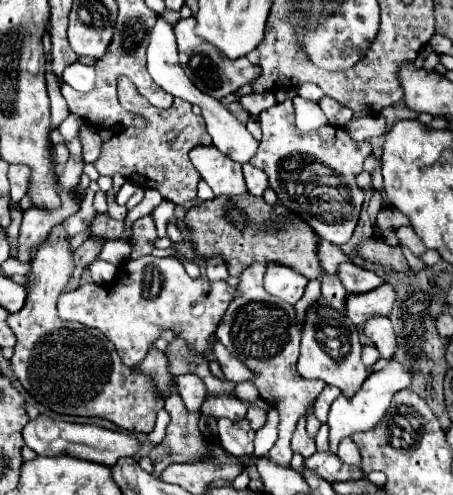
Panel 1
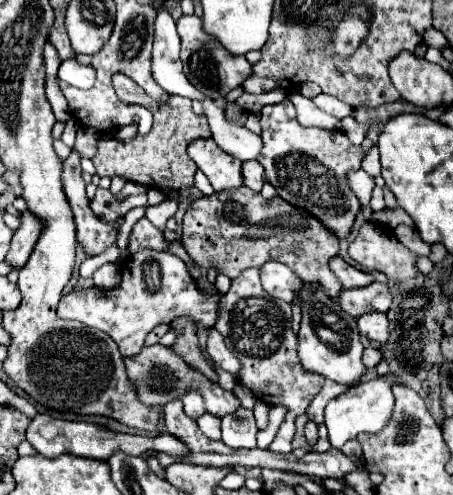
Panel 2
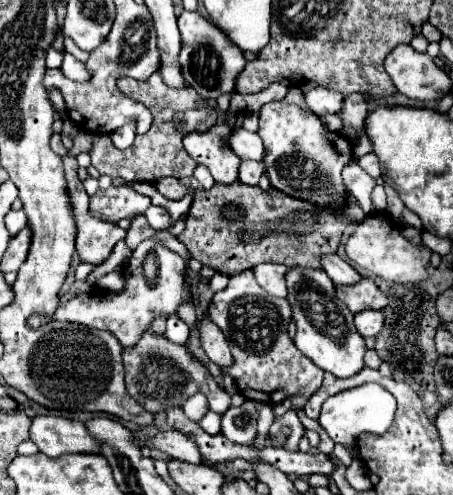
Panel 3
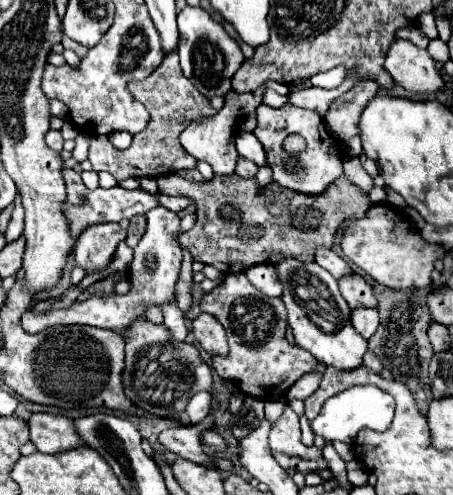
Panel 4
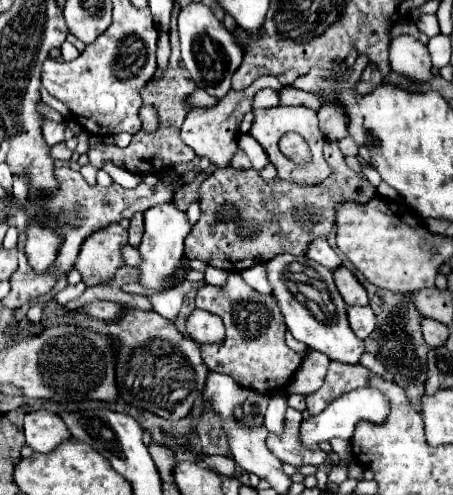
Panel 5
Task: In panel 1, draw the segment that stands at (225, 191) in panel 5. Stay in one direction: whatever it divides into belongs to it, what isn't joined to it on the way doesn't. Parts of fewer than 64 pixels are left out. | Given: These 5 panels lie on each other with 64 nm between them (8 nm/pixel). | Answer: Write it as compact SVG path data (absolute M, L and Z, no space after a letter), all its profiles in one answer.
M250 192L240 196L216 196L214 200L192 206L186 212L184 222L188 236L194 242L194 252L204 260L222 256L230 276L238 276L254 262L278 262L300 272L302 276L308 276L308 280L318 278L322 284L324 300L332 308L342 312L346 290L340 284L338 276L328 274L318 260L320 236L302 216L298 216L296 212L288 212L282 202L268 204L264 202L264 198L252 196Z

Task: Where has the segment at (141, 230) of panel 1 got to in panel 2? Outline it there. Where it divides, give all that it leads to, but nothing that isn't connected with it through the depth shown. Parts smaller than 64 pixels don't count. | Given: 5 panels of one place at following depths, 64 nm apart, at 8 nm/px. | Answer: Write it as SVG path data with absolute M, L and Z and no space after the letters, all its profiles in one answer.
M140 218L132 232L130 232L130 238L128 238L128 248L130 248L130 254L136 254L138 248L156 248L156 250L168 250L170 242L166 242L164 234L154 228L146 218Z

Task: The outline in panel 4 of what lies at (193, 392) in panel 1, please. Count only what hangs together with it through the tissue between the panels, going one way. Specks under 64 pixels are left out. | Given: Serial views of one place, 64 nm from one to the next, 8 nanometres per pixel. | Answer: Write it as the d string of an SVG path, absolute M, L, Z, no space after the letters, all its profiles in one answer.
M198 392L196 396L192 396L192 400L186 406L186 414L190 424L198 424L202 422L210 412L210 396L208 392Z

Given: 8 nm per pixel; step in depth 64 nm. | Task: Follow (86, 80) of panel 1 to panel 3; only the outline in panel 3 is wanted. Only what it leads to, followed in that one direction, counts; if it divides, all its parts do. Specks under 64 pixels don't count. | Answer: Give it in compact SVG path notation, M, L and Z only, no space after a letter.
M64 52L62 72L64 72L70 80L78 80L78 82L84 82L84 80L88 80L88 78L90 78L90 74L88 74L86 66L84 66L80 60L76 60L72 54L68 54L68 52Z

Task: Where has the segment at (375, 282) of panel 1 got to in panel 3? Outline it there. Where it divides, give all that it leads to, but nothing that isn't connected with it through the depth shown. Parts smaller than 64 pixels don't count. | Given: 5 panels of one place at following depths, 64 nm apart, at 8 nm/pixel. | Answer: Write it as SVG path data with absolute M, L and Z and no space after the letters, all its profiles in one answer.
M326 254L320 258L322 268L326 270L326 274L332 278L334 284L354 284L356 280L360 280L362 276L346 262L342 260L338 254Z

